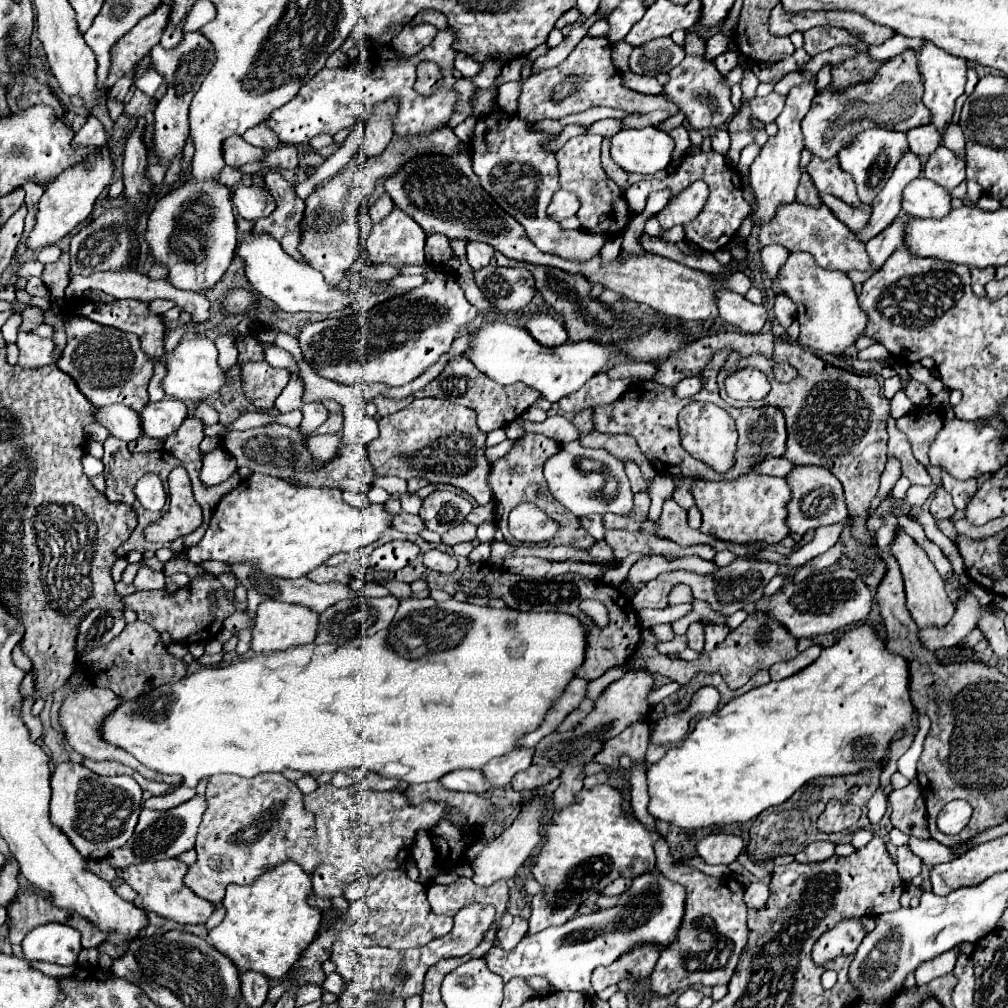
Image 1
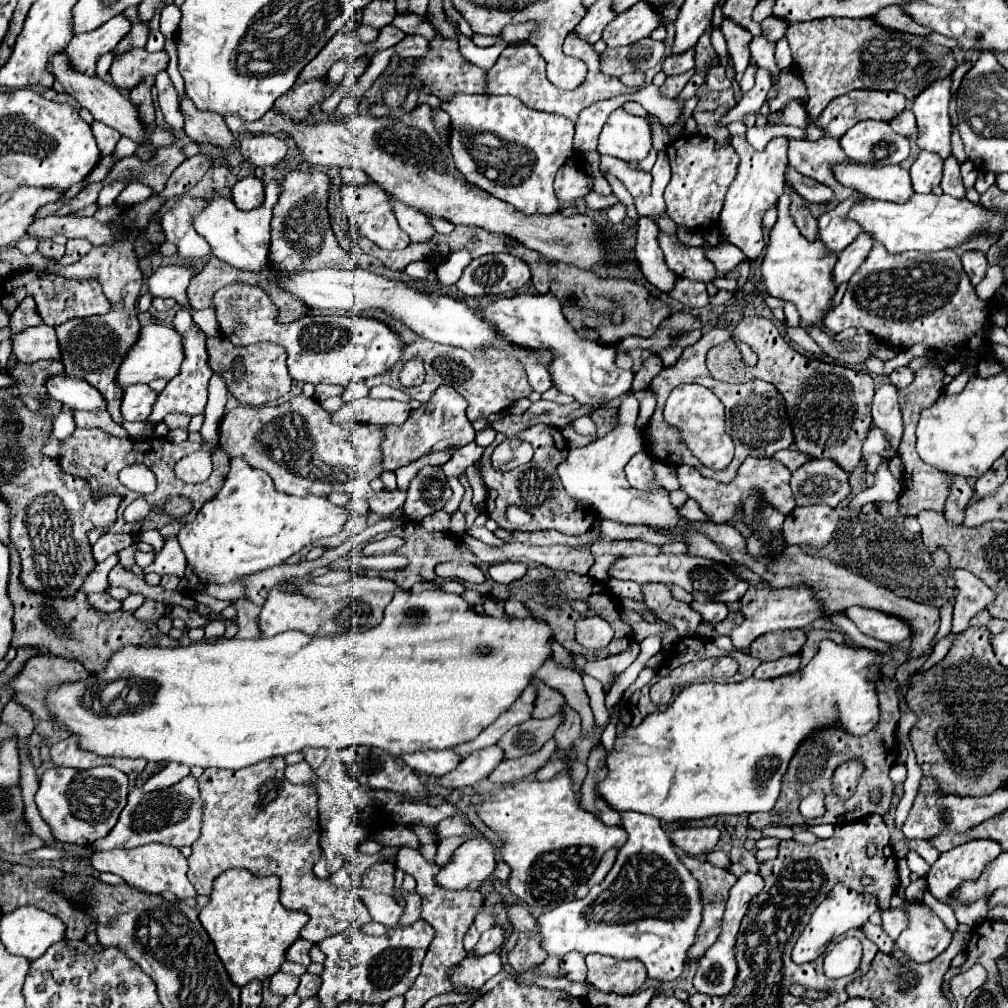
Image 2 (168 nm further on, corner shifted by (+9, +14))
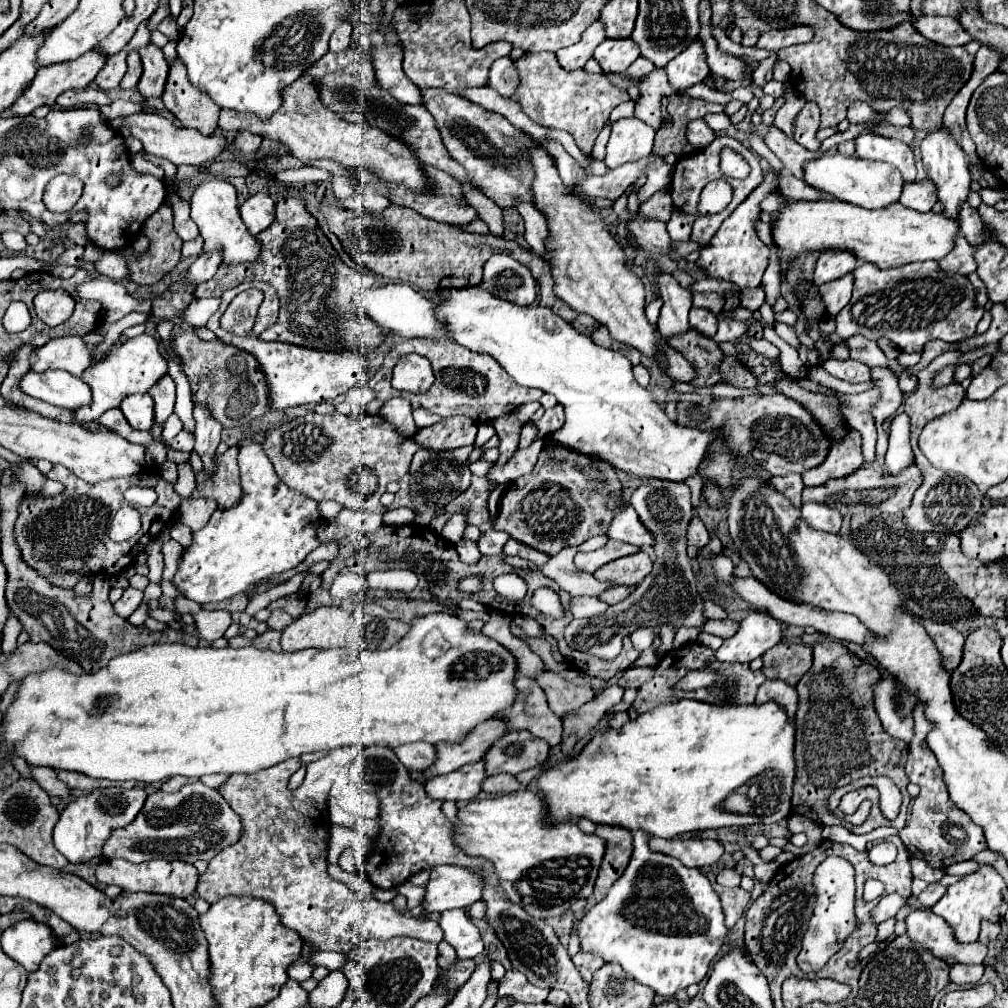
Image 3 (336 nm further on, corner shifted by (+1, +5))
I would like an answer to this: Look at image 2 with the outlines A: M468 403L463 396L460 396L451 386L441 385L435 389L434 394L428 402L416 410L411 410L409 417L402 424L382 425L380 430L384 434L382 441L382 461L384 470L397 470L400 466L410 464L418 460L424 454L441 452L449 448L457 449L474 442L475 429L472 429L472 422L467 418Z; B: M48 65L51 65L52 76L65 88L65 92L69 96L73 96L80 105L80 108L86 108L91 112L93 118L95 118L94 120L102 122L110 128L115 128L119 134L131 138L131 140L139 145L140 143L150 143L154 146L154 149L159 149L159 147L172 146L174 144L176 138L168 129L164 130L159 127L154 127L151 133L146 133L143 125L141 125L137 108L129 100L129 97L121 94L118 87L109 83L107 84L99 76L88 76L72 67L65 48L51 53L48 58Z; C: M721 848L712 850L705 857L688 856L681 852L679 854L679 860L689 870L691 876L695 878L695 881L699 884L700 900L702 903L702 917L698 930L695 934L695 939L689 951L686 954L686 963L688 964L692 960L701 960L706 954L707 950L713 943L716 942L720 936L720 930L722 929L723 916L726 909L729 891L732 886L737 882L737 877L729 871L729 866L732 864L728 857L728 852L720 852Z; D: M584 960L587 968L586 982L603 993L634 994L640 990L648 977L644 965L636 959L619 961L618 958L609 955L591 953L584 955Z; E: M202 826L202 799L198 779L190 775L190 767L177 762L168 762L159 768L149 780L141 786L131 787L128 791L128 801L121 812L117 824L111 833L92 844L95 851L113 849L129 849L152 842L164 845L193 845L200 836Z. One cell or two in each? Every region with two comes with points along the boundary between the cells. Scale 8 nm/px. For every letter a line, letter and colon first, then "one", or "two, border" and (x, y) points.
A: one
B: one
C: two, border (705, 857), (707, 861), (728, 869)
D: one
E: two, border (189, 775), (187, 774), (173, 785), (162, 789), (146, 792), (141, 786)

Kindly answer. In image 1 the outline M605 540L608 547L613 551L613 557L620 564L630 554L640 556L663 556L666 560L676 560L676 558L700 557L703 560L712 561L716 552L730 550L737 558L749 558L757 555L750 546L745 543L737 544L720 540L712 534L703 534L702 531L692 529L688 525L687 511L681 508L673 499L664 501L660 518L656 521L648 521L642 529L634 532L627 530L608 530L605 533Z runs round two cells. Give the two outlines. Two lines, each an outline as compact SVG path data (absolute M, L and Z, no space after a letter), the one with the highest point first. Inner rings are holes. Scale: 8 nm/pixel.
M673 499L664 501L660 518L656 521L648 521L648 523L643 525L641 531L656 535L663 540L670 540L672 543L679 544L682 547L702 544L712 547L715 553L730 550L737 558L749 558L758 553L754 552L745 543L727 542L716 538L715 535L703 534L702 531L692 529L688 525L687 511L681 508Z
M638 529L634 532L627 530L608 530L605 533L605 540L608 547L613 551L613 557L620 564L630 554L640 556L663 556L666 560L676 558L700 557L703 560L712 561L715 551L712 547L705 545L694 545L682 547L672 543L670 540L663 540L656 535L642 532Z

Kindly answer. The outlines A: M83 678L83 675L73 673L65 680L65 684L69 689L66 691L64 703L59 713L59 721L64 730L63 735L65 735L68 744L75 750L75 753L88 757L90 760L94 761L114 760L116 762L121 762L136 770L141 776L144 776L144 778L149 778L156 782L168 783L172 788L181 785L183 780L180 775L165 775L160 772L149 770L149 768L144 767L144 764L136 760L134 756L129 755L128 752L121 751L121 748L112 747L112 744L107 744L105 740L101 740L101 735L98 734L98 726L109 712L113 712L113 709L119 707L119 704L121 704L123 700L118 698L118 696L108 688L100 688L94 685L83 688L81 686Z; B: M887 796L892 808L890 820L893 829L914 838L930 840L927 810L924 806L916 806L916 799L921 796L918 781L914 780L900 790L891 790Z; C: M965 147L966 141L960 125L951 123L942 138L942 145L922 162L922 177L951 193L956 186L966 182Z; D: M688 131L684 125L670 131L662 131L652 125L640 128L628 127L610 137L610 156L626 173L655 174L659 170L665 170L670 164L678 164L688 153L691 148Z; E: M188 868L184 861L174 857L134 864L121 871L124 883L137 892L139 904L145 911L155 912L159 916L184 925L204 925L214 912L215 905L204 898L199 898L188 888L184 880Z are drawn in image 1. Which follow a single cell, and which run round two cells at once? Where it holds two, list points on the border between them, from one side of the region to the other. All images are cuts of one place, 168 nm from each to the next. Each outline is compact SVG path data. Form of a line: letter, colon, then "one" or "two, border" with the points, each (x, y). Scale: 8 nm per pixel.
A: one
B: one
C: two, border (942, 144), (953, 151), (964, 159)
D: two, border (667, 131), (673, 140), (673, 150), (670, 157), (672, 163)
E: one

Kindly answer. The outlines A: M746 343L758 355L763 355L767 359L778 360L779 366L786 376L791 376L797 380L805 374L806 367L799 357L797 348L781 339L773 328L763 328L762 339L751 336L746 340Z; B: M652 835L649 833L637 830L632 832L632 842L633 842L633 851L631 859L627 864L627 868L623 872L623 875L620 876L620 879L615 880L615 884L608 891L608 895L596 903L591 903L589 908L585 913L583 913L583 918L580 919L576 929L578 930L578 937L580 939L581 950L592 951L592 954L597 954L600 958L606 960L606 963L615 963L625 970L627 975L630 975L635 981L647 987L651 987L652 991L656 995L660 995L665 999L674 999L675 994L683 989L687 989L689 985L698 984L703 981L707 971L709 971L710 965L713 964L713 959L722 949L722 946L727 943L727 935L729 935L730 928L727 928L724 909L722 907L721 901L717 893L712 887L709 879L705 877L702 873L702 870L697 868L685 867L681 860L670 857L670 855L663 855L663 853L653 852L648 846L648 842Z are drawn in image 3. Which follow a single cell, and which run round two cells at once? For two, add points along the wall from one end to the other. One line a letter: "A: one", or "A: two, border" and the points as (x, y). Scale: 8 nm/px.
A: two, border (763, 338), (766, 338), (779, 350), (778, 360)
B: one

